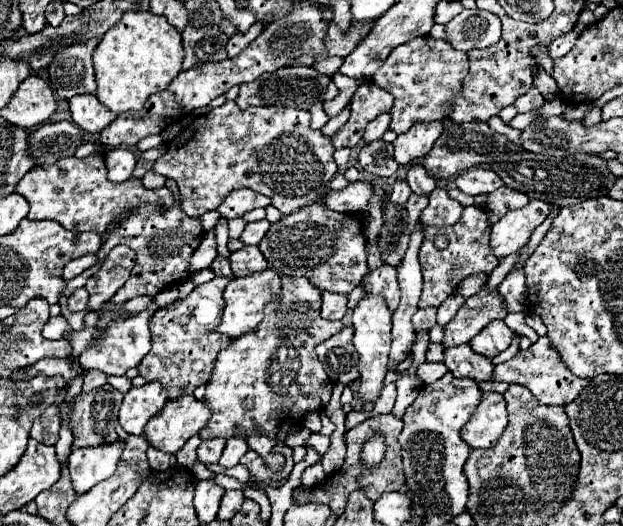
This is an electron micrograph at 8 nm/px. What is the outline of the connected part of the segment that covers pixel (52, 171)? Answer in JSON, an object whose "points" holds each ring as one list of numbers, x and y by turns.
{"points":[[94,154,84,160,80,158,64,158,52,166,32,168,16,186,16,192,22,194,28,204,30,220,56,220,66,230,72,232,96,232,106,236,110,224,114,224,120,216,134,210,140,204,156,204,162,210,172,208,174,196,168,188,148,190,138,178,128,178,124,182,110,182,104,154]]}

